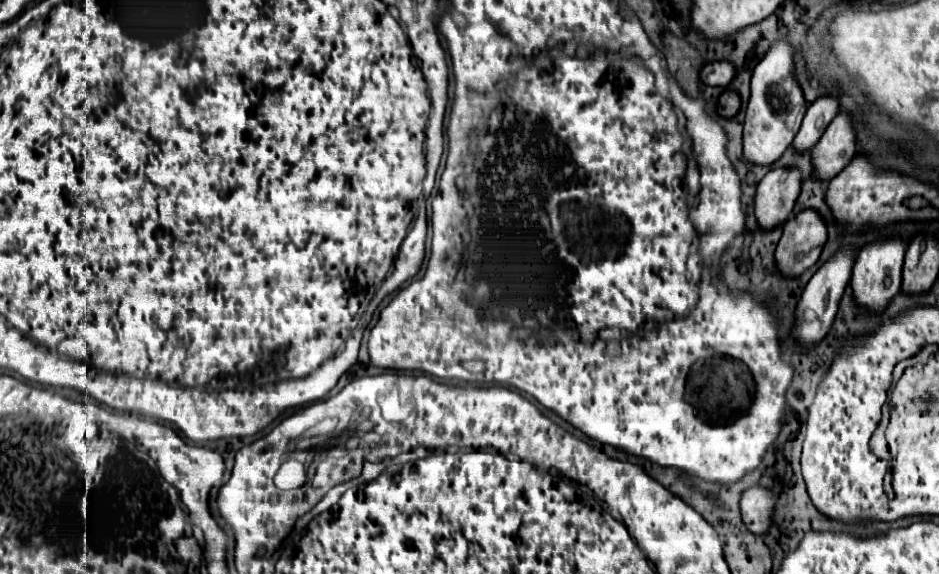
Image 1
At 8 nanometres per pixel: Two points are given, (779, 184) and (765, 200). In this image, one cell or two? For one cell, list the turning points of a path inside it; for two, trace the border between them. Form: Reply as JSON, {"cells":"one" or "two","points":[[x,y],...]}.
{"cells":"one","points":[[774,193]]}

